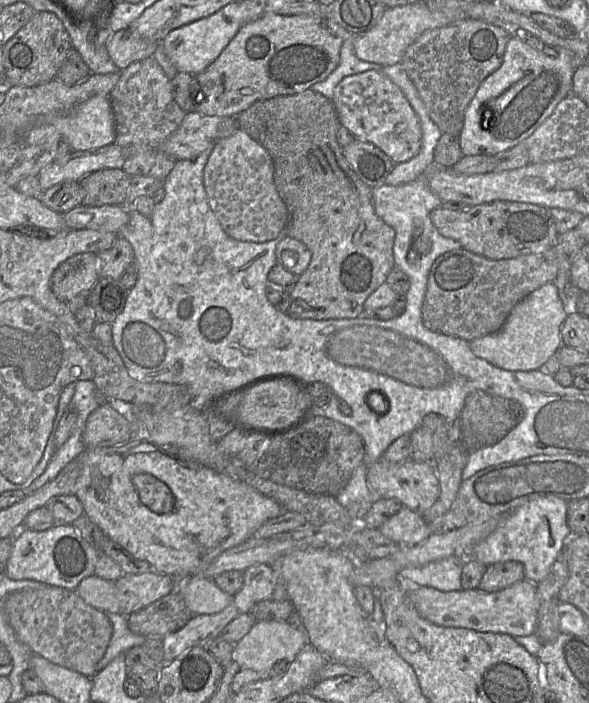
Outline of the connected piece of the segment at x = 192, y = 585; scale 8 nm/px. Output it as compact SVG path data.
M191 576L184 582L181 588L177 588L176 590L181 592L187 608L193 615L210 615L219 613L230 604L233 597L220 590L215 585L213 579L204 576Z

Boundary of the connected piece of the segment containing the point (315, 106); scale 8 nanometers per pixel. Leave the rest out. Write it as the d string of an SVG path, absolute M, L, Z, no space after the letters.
M309 88L297 94L257 101L240 112L236 119L239 128L260 143L272 158L274 184L289 212L283 236L301 241L311 252L307 269L297 276L290 290L288 315L313 320L360 317L365 300L386 281L395 267L395 231L377 216L372 189L355 174L343 155L343 148L337 142L337 131L341 125L331 99Z

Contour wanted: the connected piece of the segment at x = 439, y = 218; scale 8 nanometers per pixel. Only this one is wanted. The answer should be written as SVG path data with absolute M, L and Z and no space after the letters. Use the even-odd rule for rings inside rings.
M493 201L452 211L443 207L430 212L430 219L444 237L458 241L461 246L477 255L492 260L516 258L554 248L558 231L549 209L540 205Z

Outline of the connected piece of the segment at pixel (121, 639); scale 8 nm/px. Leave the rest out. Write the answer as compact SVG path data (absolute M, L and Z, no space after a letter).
M104 613L112 625L112 635L104 656L96 664L95 671L102 670L119 654L125 654L134 646L142 646L145 637L134 634L128 627L127 617L121 614Z

